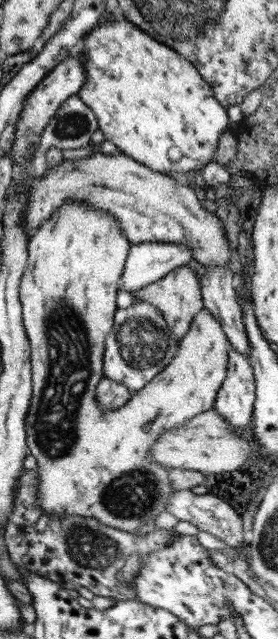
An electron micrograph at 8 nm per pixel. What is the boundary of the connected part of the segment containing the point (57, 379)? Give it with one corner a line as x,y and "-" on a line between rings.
65,200
56,212
53,212
28,238
26,245
28,256
25,269
23,270
19,285
18,299
22,309
22,322
25,335
30,345
30,372
32,394
29,400
29,407
25,414
24,430
27,454
35,458
37,464
38,486
36,489
36,499
39,509
45,515
51,515
54,520
64,515
79,515
85,519
95,519
107,527
113,527
119,531
135,534
137,529
143,524
150,524
150,529
155,529
154,521
159,513
165,511
165,503
169,494
175,489
169,485
167,477
167,467
157,465
148,460
148,451
155,438
165,430
176,428
185,423
191,417
203,413
213,407
217,390
220,388
226,374
226,364
228,359
228,339
223,333
217,318
209,313
209,310
203,308
199,310
190,321
189,329
178,343
178,349
175,355
169,360
169,363
154,375
129,401
125,402
117,409
101,409
95,401
95,386
102,377
102,353
104,350
105,336
111,331
113,316
116,310
115,293
119,286
120,275
123,273
124,263
127,252
130,248
130,242
124,236
117,220
114,220
110,213
101,208
94,208
85,202
76,202

